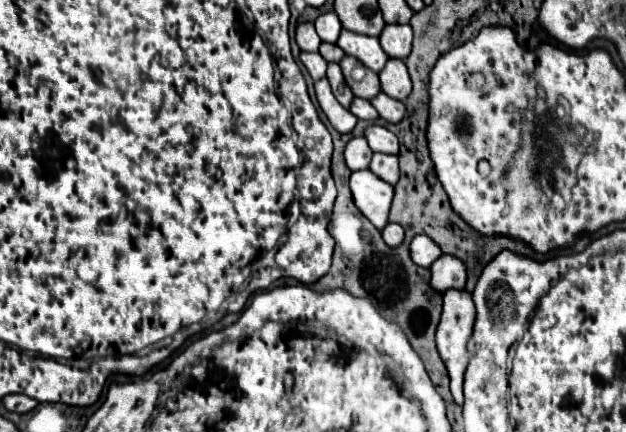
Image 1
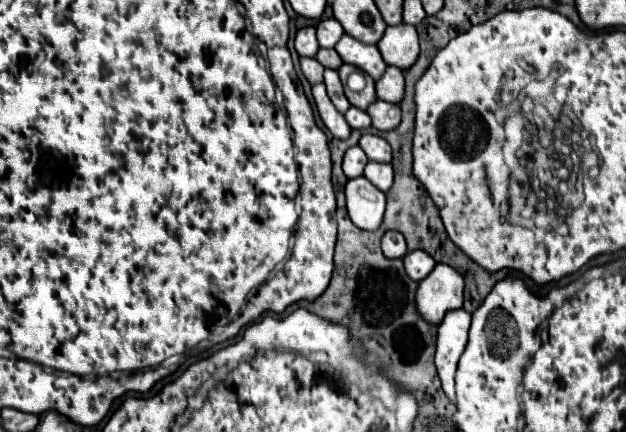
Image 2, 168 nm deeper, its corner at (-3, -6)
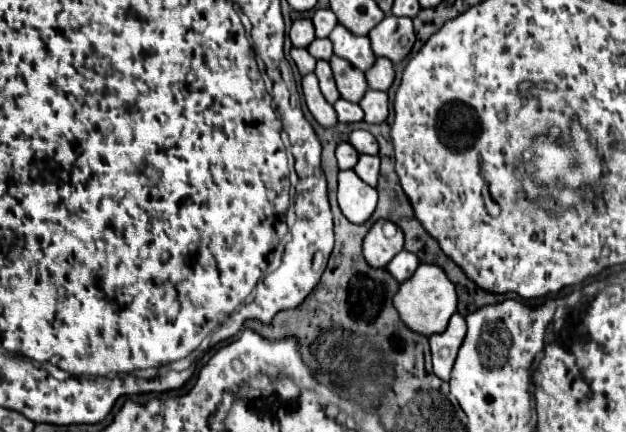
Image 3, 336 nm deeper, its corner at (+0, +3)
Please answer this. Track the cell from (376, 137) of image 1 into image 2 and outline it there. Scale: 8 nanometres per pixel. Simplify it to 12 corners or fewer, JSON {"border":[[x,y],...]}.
{"border":[[365,134],[359,146],[373,162],[391,162],[391,146]]}

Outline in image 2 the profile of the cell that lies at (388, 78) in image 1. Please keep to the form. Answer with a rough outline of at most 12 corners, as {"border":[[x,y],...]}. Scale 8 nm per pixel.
{"border":[[389,66],[375,82],[379,100],[399,104],[403,72]]}

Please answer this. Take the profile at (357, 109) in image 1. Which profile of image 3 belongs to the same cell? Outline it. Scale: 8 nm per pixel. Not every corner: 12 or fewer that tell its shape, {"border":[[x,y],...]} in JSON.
{"border":[[338,99],[334,109],[340,123],[364,119],[364,111],[356,103]]}

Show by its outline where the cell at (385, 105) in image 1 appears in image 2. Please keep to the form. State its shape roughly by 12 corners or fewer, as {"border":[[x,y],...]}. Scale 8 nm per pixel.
{"border":[[375,100],[367,114],[377,130],[393,130],[401,112],[397,104]]}

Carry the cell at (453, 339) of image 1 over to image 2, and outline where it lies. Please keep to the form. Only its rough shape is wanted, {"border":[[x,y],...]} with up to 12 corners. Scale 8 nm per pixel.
{"border":[[451,310],[437,330],[435,368],[455,402],[457,360],[467,346],[471,314]]}

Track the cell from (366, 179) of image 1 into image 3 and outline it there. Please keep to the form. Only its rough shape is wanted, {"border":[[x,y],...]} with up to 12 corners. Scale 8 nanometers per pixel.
{"border":[[356,171],[338,173],[338,205],[362,225],[378,203],[378,191]]}

